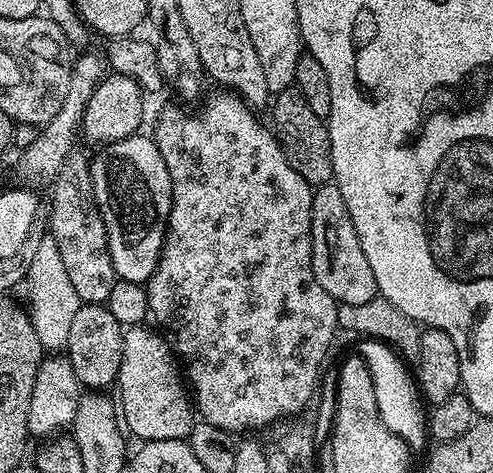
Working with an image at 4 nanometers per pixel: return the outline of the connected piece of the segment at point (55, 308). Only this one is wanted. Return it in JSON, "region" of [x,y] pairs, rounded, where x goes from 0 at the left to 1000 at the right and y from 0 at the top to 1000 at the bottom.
{"region":[[[93,497],[75,518],[65,548],[55,554],[55,596],[61,598],[61,653],[57,651],[65,679],[65,693],[77,706],[79,725],[87,729],[91,744],[118,746],[118,742],[140,732],[144,723],[146,681],[154,658],[162,653],[164,636],[150,613],[150,603],[136,584],[124,543],[118,537],[114,510],[105,499]]]}

